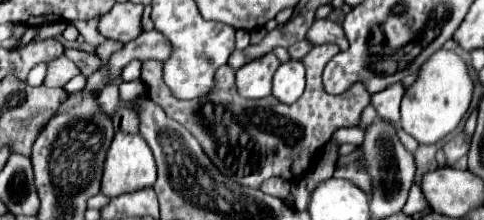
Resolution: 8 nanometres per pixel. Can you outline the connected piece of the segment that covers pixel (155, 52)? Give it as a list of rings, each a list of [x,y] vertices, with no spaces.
[[[149,31],[149,33],[141,33],[137,39],[129,41],[127,45],[123,45],[119,51],[115,51],[109,57],[107,69],[109,69],[109,77],[107,79],[117,79],[123,71],[123,67],[127,63],[131,63],[133,59],[137,61],[147,61],[147,59],[157,59],[157,61],[165,61],[165,57],[169,59],[171,55],[171,45],[165,37],[161,37],[161,33]]]

